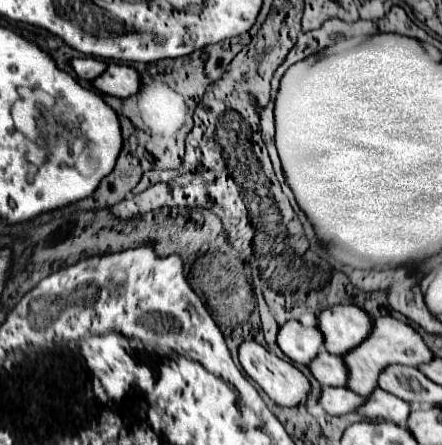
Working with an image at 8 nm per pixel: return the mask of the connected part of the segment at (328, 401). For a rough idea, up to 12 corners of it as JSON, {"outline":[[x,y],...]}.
{"outline":[[323,388],[321,406],[329,414],[355,412],[365,396],[349,388]]}

